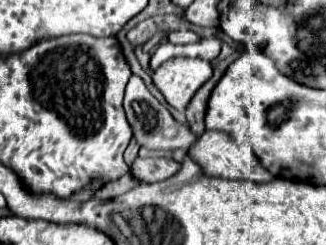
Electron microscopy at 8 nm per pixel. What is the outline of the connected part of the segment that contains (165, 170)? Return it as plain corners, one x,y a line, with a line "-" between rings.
135,159
131,171
135,173
137,179
145,181
145,183
155,183
155,181
165,181
169,177
173,177
177,171
181,169
181,163
173,161
173,159

